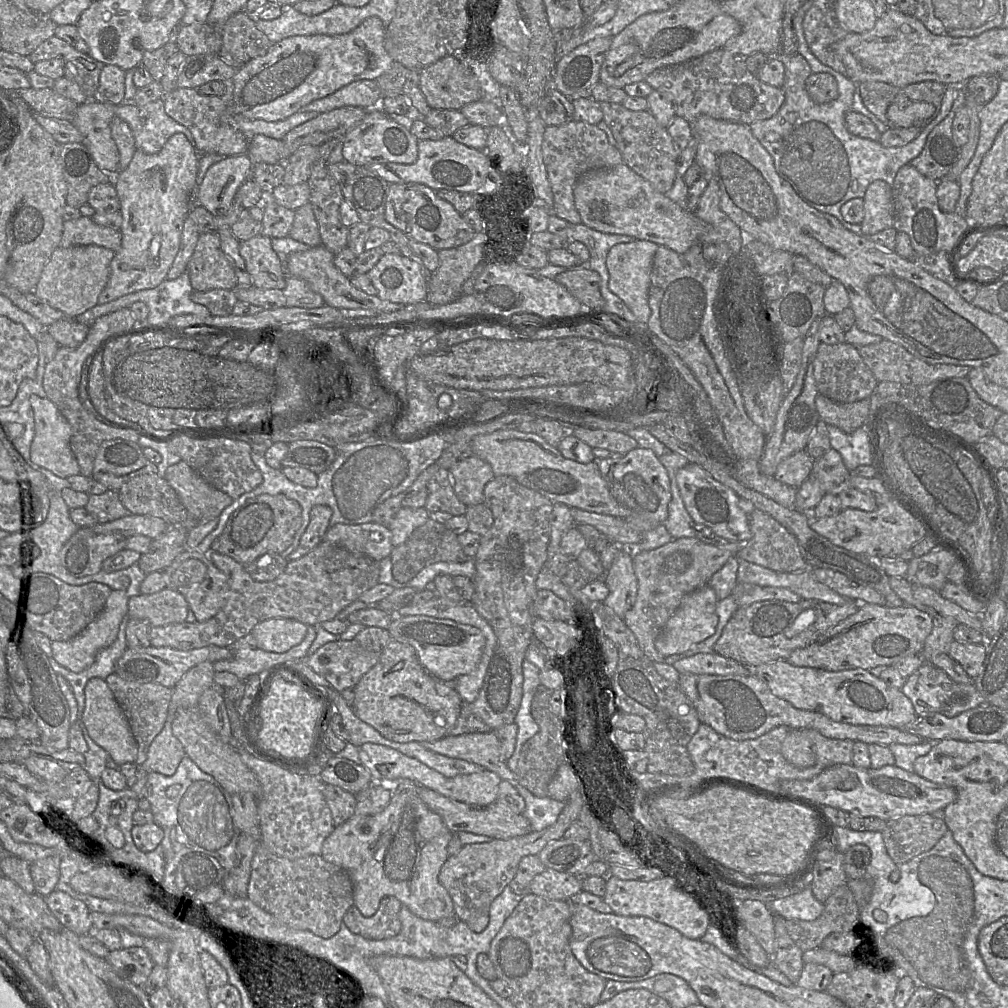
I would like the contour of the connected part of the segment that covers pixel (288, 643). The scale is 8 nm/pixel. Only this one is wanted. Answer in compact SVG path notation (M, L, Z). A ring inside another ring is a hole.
M270 618L259 622L250 634L259 649L284 653L300 644L307 633L307 625L293 619Z

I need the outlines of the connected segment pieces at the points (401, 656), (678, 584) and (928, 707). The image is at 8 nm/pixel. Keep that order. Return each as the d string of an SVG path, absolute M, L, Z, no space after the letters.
M390 638L378 662L354 686L352 709L355 715L394 742L433 742L447 736L455 725L463 703L458 692L429 674L420 664L415 650L408 644Z
M678 538L652 550L633 554L637 579L637 596L623 620L634 633L644 654L653 662L663 662L655 648L655 640L668 619L678 609L683 597L709 583L711 577L731 557L737 555L743 544L728 542L723 546L706 544L698 538Z
M924 662L919 669L908 676L900 690L910 699L917 716L939 713L947 717L954 717L982 704L988 704L973 682L968 684L957 683L942 669L928 662Z

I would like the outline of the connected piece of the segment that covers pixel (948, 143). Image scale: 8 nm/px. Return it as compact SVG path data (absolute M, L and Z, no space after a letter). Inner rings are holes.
M962 85L957 86L957 95L948 115L932 129L921 153L909 163L936 182L948 174L959 158L961 147L954 140L952 124L957 110L965 102L966 90Z

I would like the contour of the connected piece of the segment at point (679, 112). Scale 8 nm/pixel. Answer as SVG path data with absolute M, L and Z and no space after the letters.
M718 48L687 62L656 69L645 79L653 89L669 95L675 114L689 123L701 116L750 125L774 116L785 100L781 88L760 81L748 71L744 57Z

